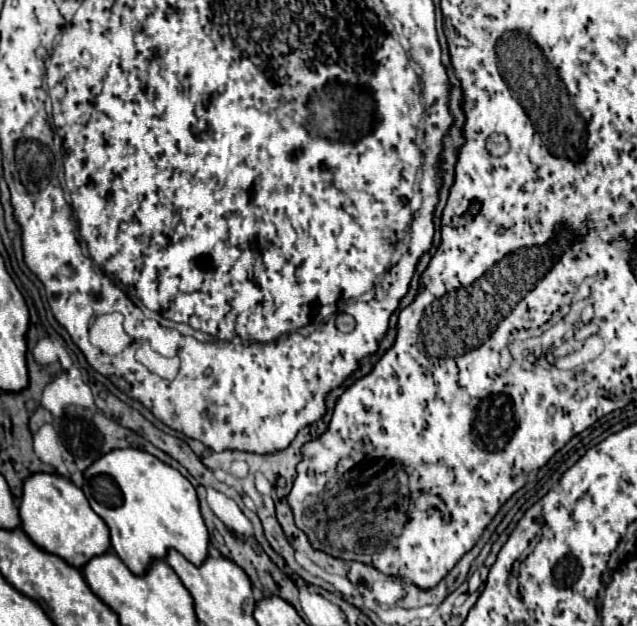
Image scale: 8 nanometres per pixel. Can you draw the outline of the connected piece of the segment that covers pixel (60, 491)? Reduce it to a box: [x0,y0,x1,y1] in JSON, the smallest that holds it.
[19,474,111,568]

